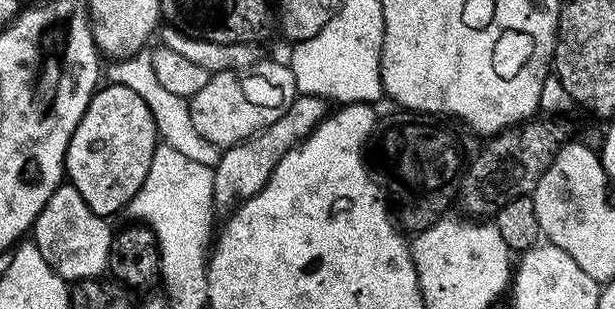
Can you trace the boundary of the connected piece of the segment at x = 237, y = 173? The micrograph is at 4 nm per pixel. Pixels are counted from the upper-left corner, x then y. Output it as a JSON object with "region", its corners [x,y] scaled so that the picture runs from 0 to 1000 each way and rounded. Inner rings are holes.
{"region":[[[489,304],[463,359],[460,382],[454,382],[454,395],[441,395],[441,408],[434,408],[426,427],[418,427],[405,450],[364,482],[353,537],[346,544],[348,663],[354,676],[390,673],[437,586],[437,570],[447,550],[447,537],[454,537],[457,515],[491,453],[498,453],[530,372],[532,337],[524,314]]]}

